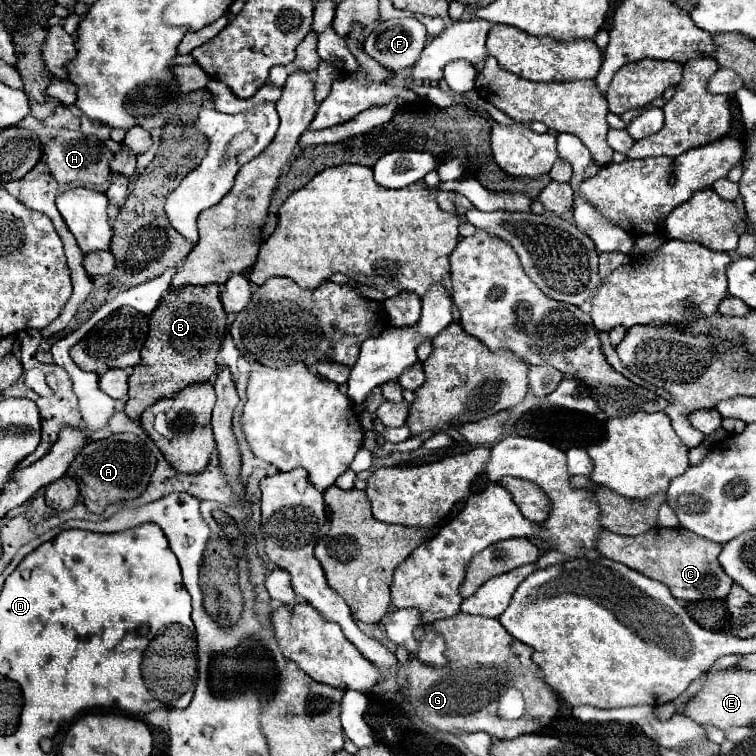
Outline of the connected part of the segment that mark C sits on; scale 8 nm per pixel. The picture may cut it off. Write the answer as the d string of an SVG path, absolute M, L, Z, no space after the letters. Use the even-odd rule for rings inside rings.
M652 528L640 536L618 536L604 530L598 538L598 552L602 556L622 562L662 584L668 584L672 596L686 602L728 596L732 580L718 562L720 550L720 544L714 544L712 540L706 540L686 528Z

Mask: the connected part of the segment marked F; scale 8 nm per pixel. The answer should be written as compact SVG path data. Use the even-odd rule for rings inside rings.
M416 18L380 22L364 40L364 50L378 64L398 72L414 66L426 44L426 28Z

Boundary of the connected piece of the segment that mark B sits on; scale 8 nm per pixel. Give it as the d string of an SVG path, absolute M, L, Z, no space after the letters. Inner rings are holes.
M218 284L184 286L180 290L170 290L160 300L148 320L150 332L140 350L142 360L128 378L130 392L124 408L128 418L140 420L140 414L160 398L174 398L186 386L208 382L210 376L218 372L216 354L228 328L218 294Z

